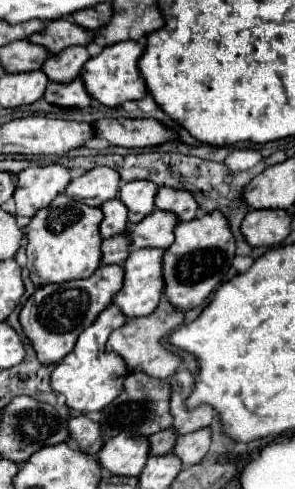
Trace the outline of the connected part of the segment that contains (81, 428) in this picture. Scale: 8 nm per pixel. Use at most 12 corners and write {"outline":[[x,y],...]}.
{"outline":[[86,415],[68,419],[70,441],[96,455],[100,427]]}

